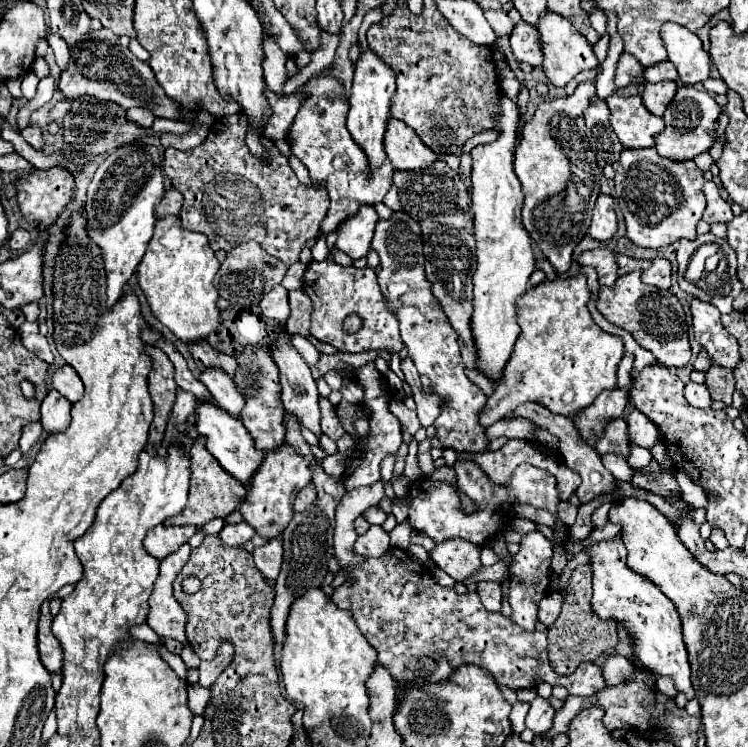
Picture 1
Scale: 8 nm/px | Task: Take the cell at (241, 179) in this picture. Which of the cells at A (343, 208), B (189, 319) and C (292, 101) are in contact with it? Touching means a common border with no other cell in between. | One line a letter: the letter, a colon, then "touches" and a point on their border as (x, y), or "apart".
A: touches (329, 201)
B: touches (197, 232)
C: touches (268, 138)

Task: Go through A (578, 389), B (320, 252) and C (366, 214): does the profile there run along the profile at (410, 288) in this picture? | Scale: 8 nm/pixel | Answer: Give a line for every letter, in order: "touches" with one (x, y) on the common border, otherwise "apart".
A: touches (481, 411)
B: apart
C: touches (373, 233)

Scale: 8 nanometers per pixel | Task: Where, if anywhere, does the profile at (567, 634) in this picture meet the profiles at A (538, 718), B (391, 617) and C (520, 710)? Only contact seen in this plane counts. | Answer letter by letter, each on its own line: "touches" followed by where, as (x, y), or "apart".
A: apart
B: touches (551, 664)
C: apart

